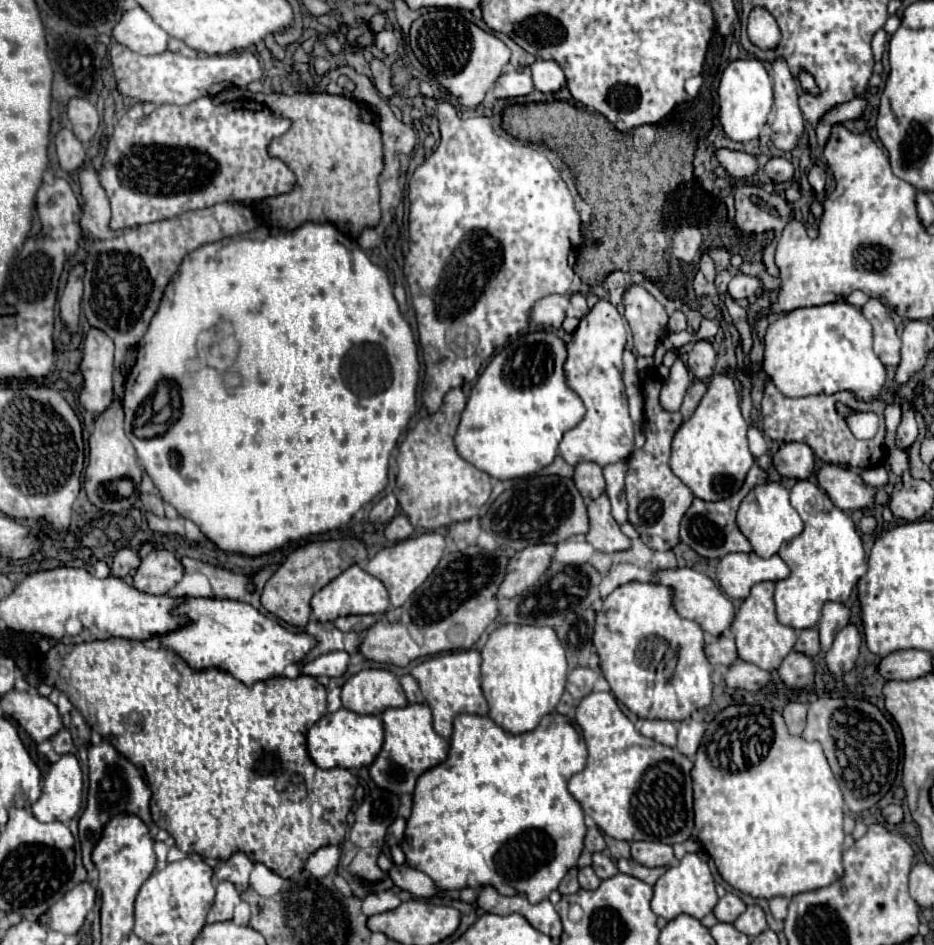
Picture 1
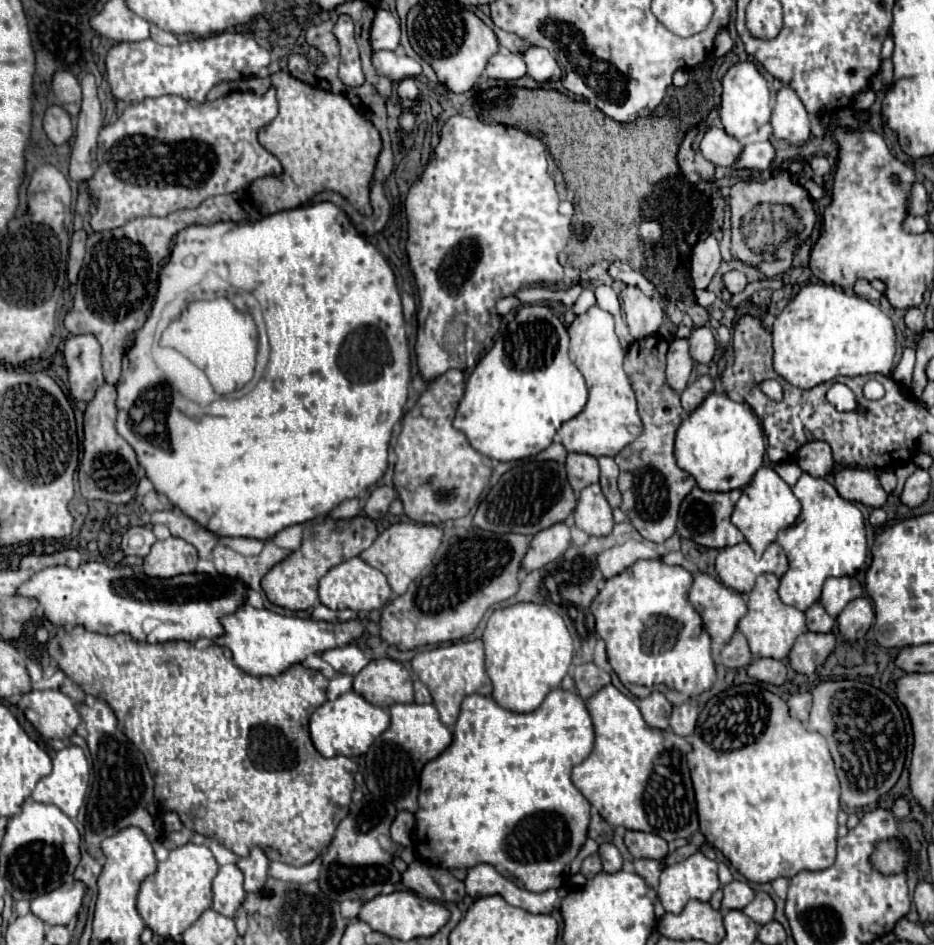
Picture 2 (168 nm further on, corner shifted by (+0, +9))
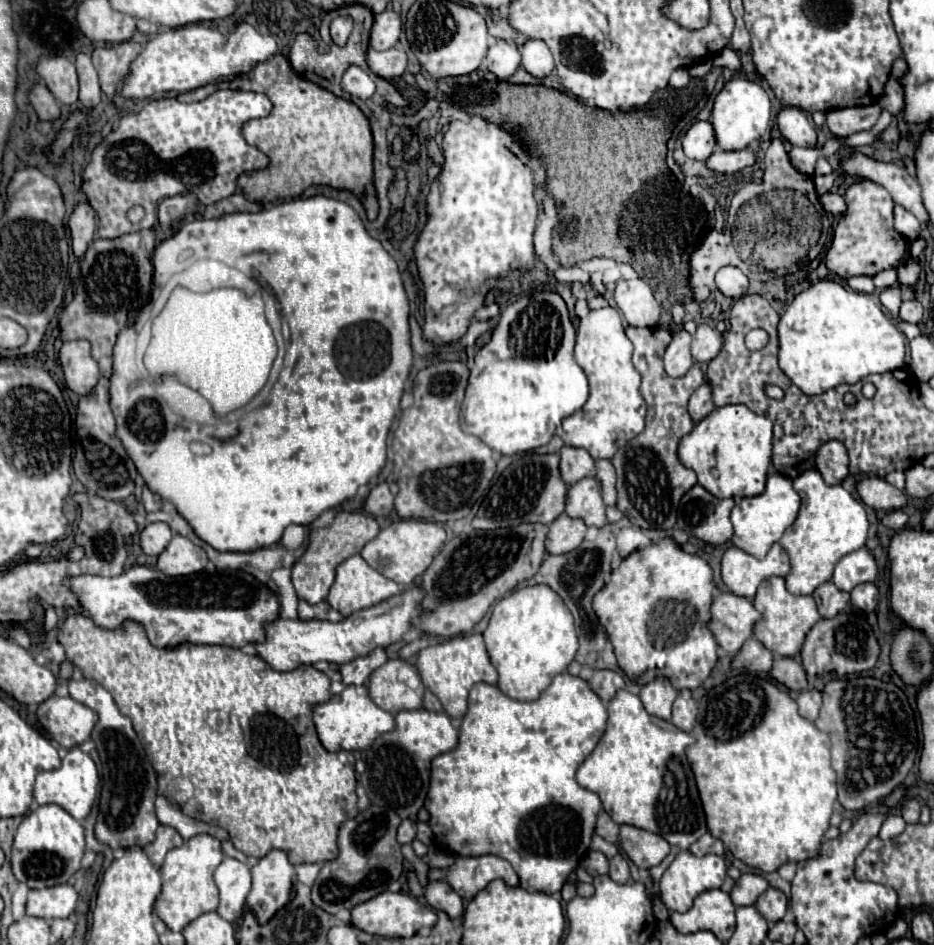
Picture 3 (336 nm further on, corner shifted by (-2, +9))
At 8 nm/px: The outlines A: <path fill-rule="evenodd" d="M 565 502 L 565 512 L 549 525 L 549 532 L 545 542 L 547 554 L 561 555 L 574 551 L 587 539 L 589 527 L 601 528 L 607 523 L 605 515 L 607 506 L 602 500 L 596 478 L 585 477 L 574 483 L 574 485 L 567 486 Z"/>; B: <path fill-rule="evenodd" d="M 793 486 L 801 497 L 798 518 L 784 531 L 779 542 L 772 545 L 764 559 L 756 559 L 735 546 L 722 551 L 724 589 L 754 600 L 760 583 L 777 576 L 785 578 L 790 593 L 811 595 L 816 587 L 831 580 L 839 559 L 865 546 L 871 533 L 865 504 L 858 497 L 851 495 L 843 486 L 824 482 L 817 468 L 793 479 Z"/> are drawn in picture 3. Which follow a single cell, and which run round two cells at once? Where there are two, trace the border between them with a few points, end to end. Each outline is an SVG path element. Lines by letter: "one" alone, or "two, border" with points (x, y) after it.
A: two, border (565, 513), (581, 518), (589, 526)
B: two, border (779, 542), (787, 553), (790, 563), (790, 570), (785, 578)

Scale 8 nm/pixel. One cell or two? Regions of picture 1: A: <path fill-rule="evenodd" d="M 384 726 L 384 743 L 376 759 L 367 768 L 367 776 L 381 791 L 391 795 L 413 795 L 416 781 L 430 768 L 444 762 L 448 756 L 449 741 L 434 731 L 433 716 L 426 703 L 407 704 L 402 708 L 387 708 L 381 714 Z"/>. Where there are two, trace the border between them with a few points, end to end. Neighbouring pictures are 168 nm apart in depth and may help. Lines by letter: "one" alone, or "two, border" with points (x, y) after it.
A: one

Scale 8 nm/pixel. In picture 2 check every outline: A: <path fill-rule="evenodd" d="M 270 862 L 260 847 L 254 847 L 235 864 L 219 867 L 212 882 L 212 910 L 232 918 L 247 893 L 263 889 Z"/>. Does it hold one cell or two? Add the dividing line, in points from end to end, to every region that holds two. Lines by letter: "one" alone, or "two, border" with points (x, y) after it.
A: two, border (236, 864), (242, 874), (242, 887), (247, 892)

